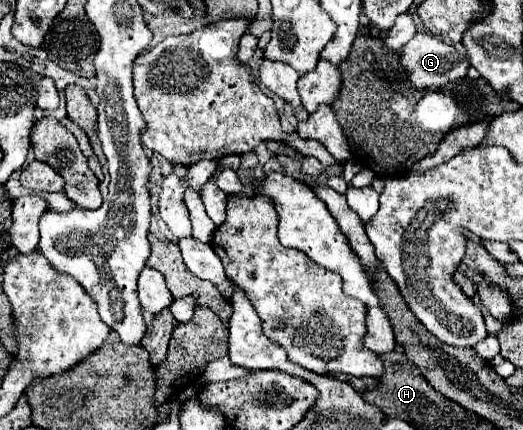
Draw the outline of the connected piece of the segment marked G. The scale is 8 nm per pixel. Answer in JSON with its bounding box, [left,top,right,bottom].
[401,33,471,89]

